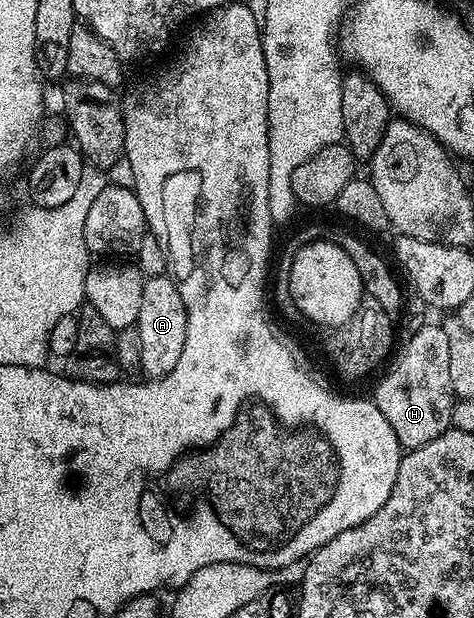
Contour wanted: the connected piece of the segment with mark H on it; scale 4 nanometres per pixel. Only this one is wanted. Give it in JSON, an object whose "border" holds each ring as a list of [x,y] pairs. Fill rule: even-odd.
{"border":[[[427,322],[407,339],[404,349],[395,353],[392,369],[377,382],[374,403],[378,410],[382,410],[382,418],[390,422],[390,430],[394,430],[401,449],[411,450],[426,446],[426,442],[434,442],[438,434],[449,428],[452,407],[458,397],[450,386],[448,331],[439,323]]]}

